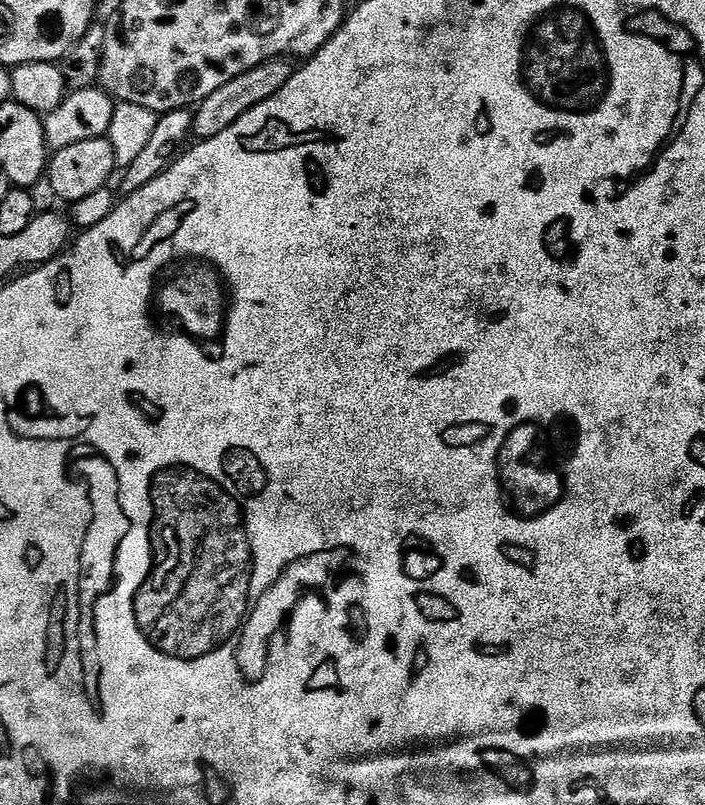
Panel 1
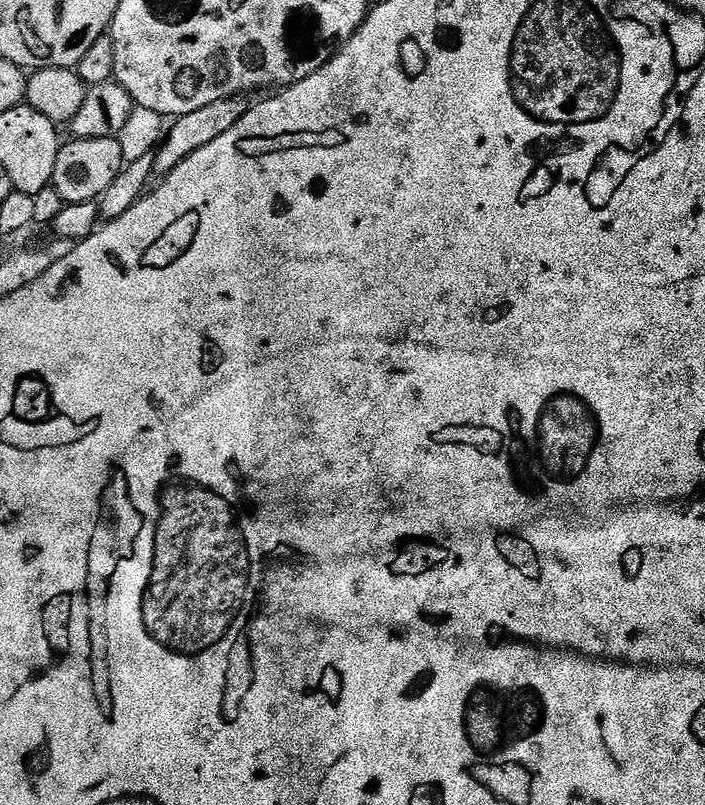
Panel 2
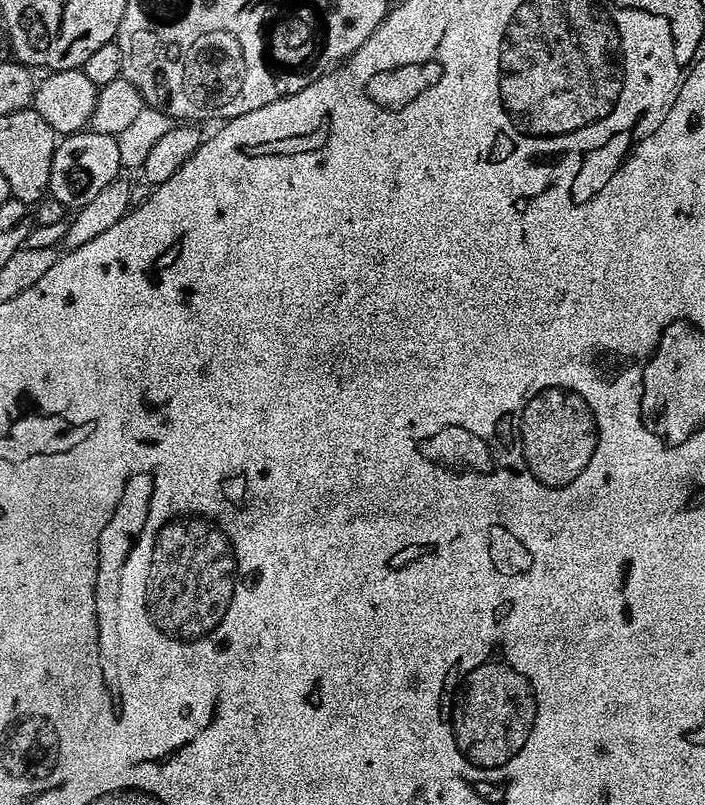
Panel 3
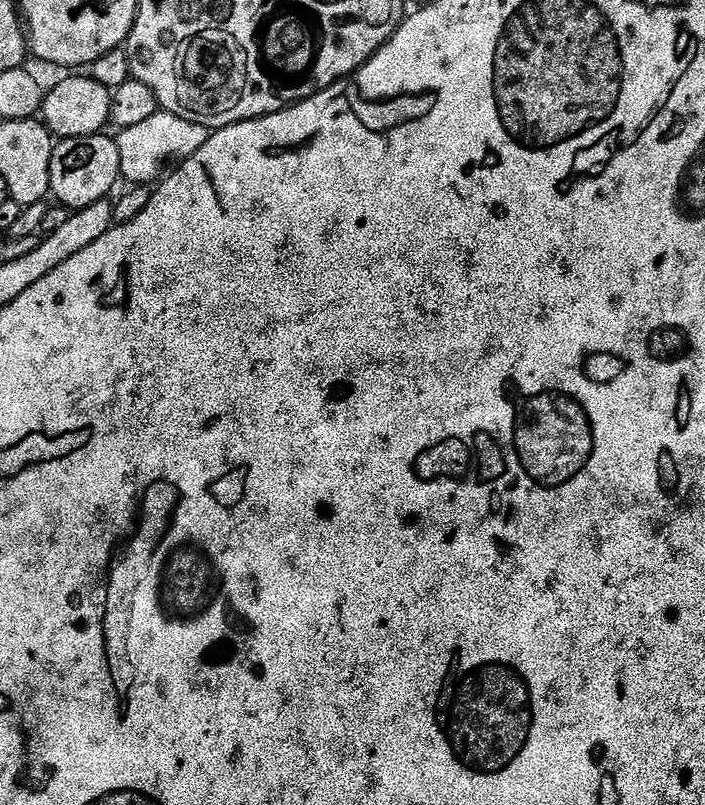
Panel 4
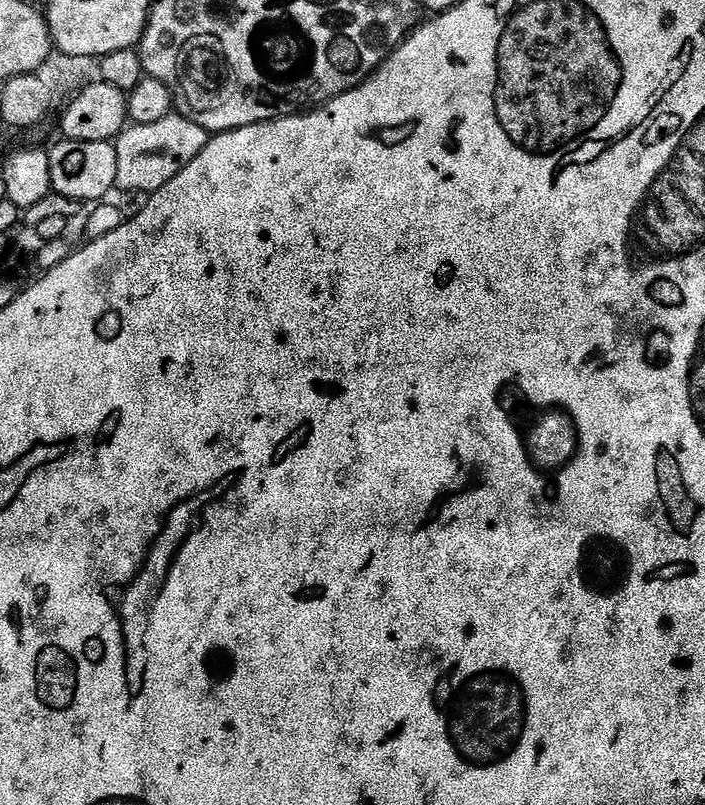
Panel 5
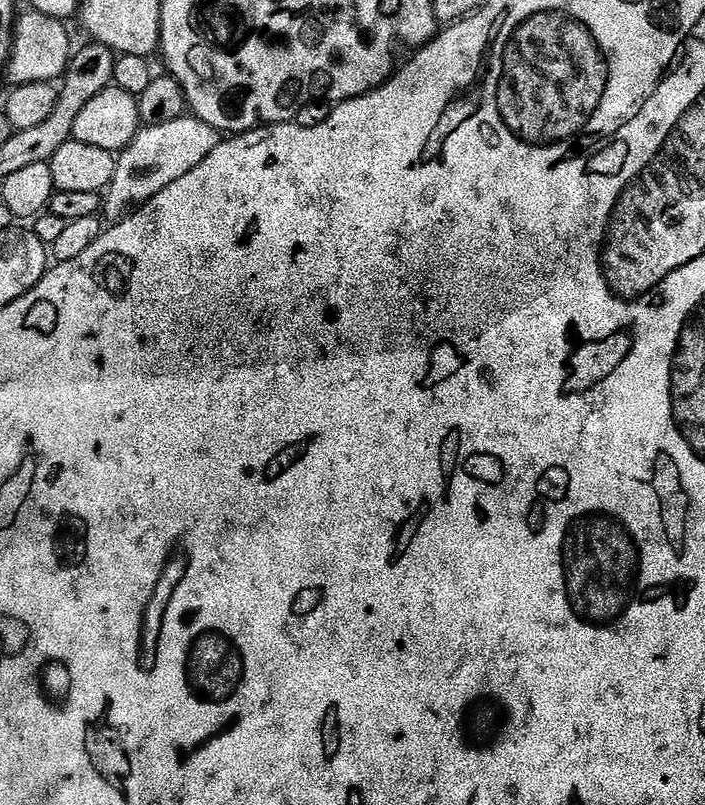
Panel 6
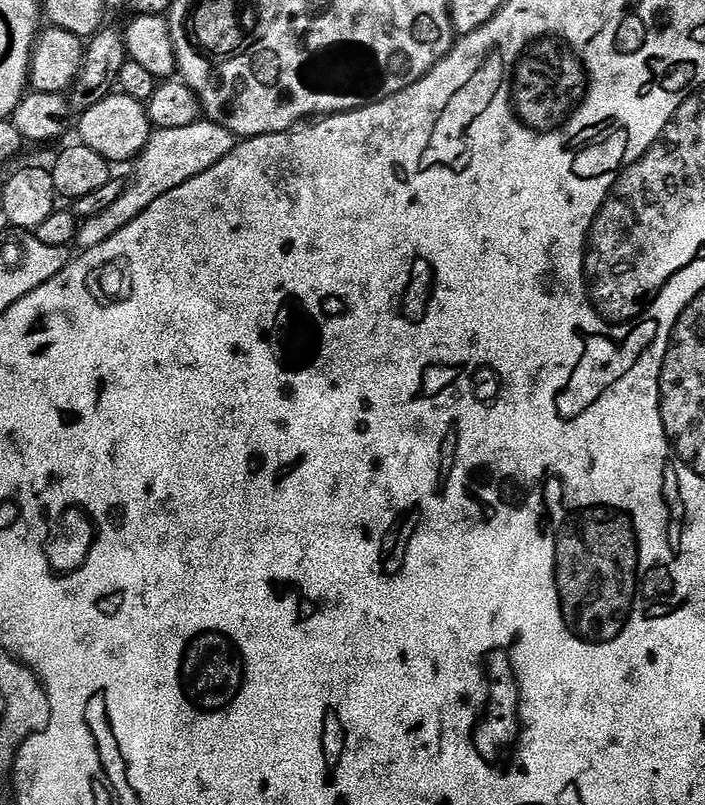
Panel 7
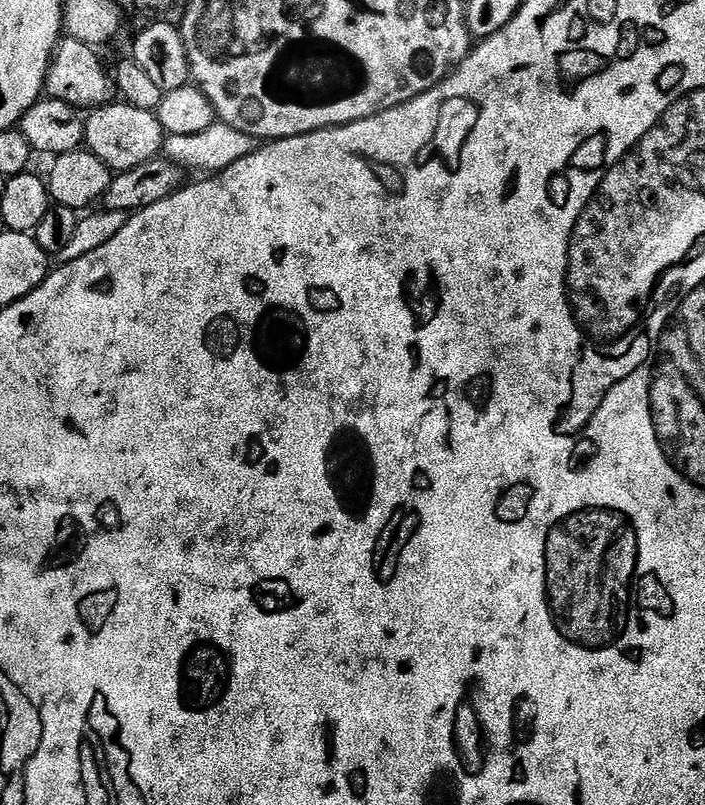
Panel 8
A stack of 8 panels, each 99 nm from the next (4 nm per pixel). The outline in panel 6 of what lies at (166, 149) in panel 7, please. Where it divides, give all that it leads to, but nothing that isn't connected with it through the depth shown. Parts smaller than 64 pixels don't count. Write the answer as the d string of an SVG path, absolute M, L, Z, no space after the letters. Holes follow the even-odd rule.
M191 114L182 115L174 122L165 122L163 126L141 127L130 146L116 156L114 178L102 196L103 215L108 215L112 222L123 220L130 210L162 194L170 182L178 182L182 174L190 174L190 170L194 170L194 166L198 166L221 139L221 133Z

